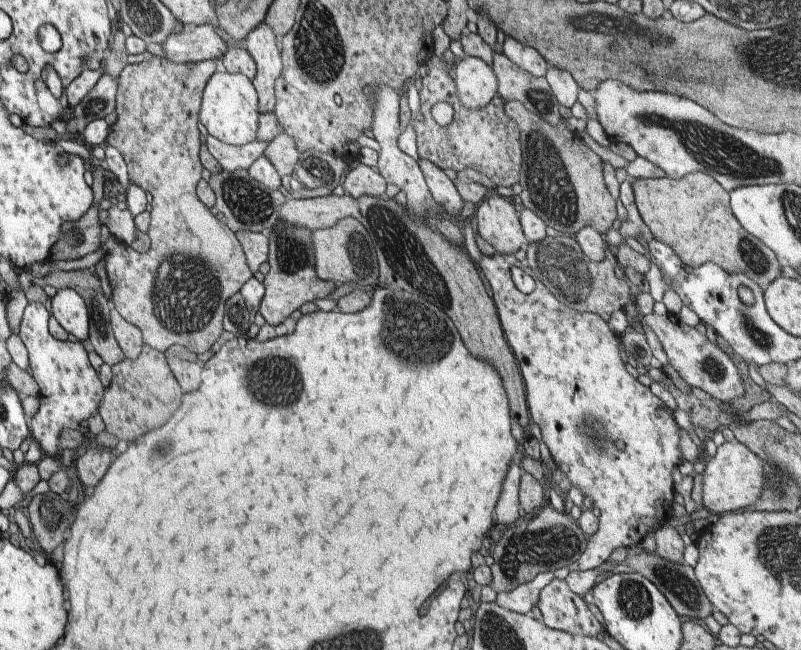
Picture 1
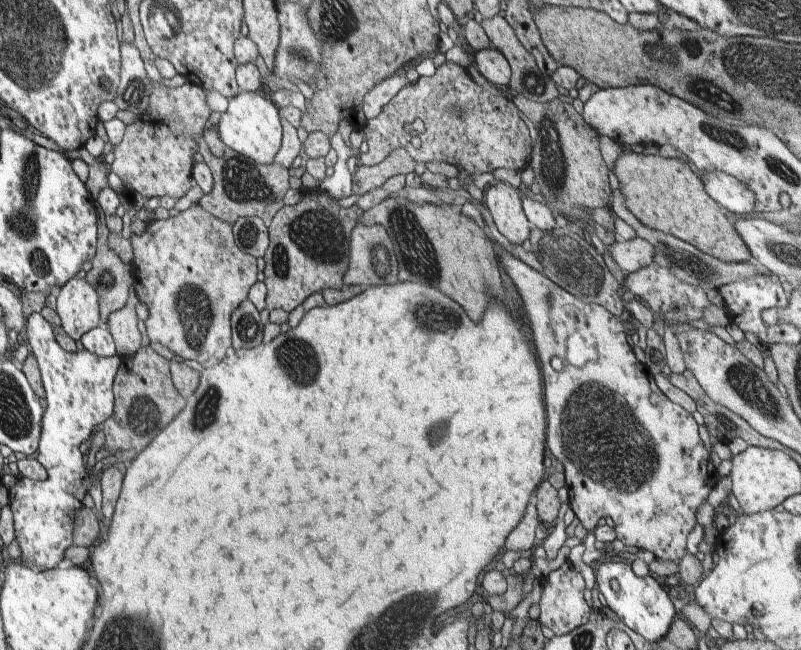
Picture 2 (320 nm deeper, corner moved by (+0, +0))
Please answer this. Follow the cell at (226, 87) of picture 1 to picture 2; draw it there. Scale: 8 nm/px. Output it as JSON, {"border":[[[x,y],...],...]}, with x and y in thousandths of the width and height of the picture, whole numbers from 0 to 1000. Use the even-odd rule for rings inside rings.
{"border":[[[325,140],[298,142],[286,152],[285,166],[276,175],[270,195],[285,228],[326,254],[338,254],[351,229],[353,194],[347,165]]]}

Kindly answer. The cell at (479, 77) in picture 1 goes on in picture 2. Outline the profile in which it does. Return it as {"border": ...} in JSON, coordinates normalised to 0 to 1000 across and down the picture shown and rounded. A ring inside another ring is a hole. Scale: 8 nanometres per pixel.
{"border":[[[619,72],[598,77],[593,83],[593,98],[599,114],[619,134],[623,129],[634,129],[638,122],[637,97]]]}

